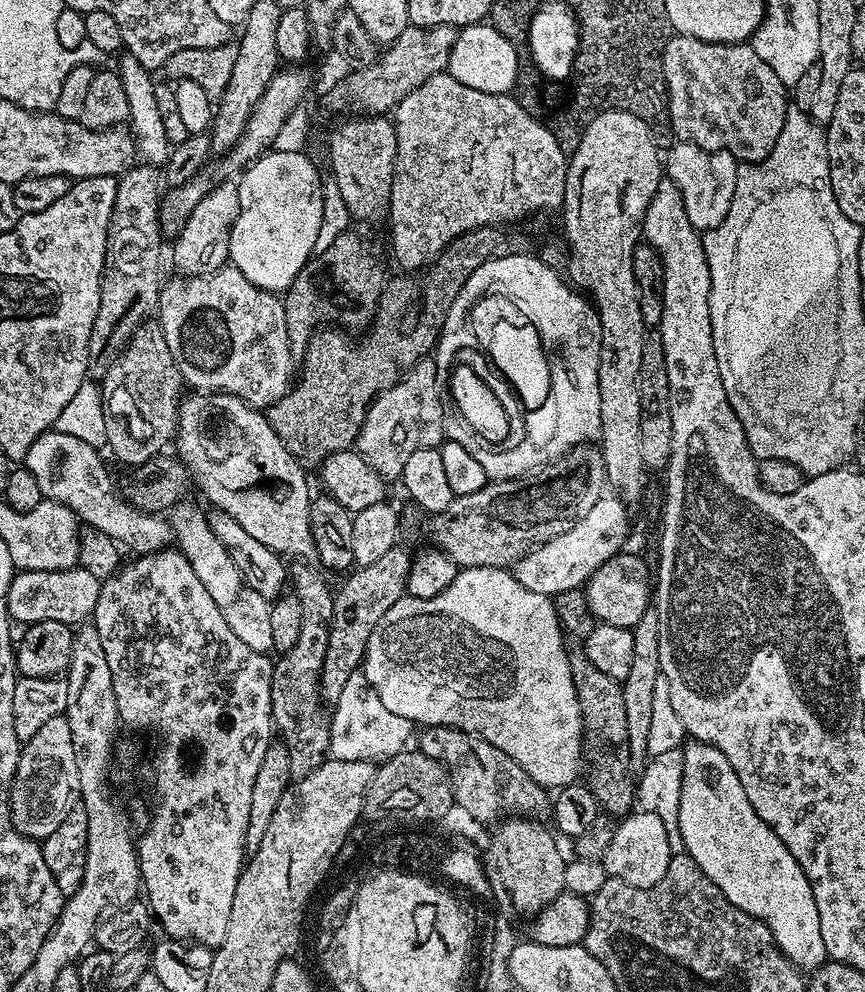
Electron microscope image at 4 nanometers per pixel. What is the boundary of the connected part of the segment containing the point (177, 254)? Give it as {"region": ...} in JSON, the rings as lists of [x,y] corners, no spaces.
{"region":[[[235,183],[219,184],[212,193],[206,194],[189,220],[182,227],[181,232],[174,239],[172,260],[181,277],[205,276],[211,272],[225,267],[229,263],[228,251],[230,250],[230,230],[238,218],[238,187]]]}

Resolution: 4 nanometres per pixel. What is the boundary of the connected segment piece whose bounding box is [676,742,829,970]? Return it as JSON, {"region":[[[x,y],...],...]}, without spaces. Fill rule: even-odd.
{"region":[[[688,742],[683,745],[684,765],[682,766],[681,802],[678,805],[677,824],[681,828],[683,851],[726,894],[726,898],[738,910],[746,910],[754,918],[758,918],[774,934],[774,942],[782,950],[782,954],[790,963],[801,970],[815,970],[829,959],[826,946],[822,942],[822,926],[818,926],[818,906],[814,902],[814,894],[810,890],[810,881],[794,862],[794,854],[782,846],[782,838],[754,814],[754,806],[750,806],[750,798],[746,798],[746,790],[742,790],[742,782],[738,782],[738,774],[734,774],[734,766],[726,762],[726,754],[709,744]]]}

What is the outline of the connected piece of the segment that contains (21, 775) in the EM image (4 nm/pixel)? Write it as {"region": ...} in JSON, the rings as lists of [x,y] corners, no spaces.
{"region":[[[65,715],[55,716],[41,726],[34,738],[23,741],[16,773],[8,787],[10,818],[22,835],[43,842],[79,804],[78,758],[74,738],[70,738],[70,722]]]}

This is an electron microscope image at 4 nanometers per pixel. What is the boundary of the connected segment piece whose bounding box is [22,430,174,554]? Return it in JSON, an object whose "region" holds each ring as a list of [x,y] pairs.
{"region":[[[49,430],[32,443],[22,464],[30,470],[30,474],[34,474],[34,478],[38,478],[38,487],[45,500],[64,504],[87,527],[102,530],[102,534],[115,540],[127,551],[129,548],[132,554],[167,549],[174,540],[171,523],[163,515],[140,512],[133,504],[121,498],[117,485],[116,488],[112,485],[112,476],[99,455],[101,453],[97,449],[81,438]]]}

